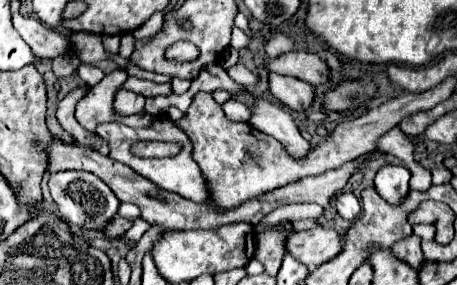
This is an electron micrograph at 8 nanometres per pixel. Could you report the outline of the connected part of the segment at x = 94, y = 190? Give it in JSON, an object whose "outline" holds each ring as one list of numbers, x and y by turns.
{"outline":[[80,170,56,172,50,176,48,186,50,186,52,200,60,210,60,216,78,228,88,228,96,232,104,230,106,224,116,216,120,206,120,200,116,198,116,194,98,176,90,172,80,172]]}

